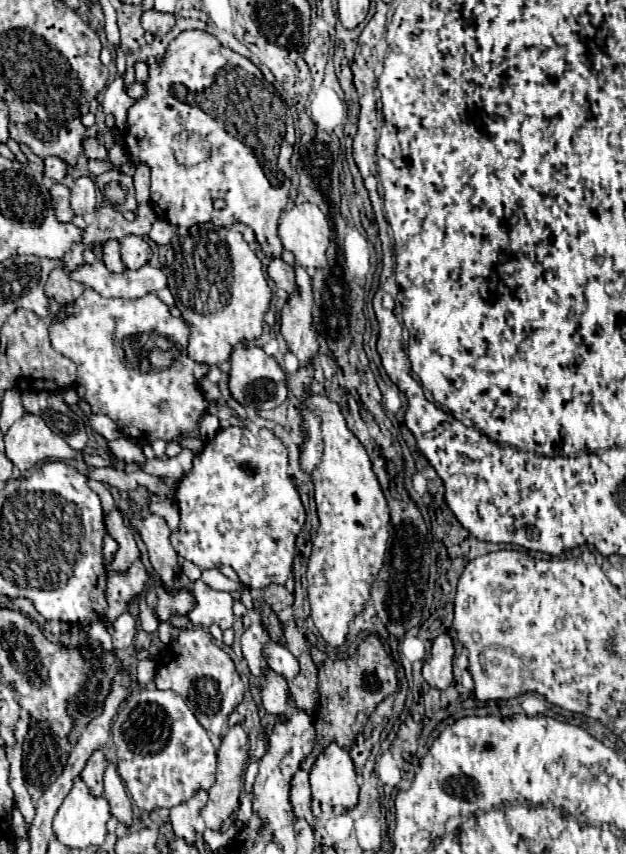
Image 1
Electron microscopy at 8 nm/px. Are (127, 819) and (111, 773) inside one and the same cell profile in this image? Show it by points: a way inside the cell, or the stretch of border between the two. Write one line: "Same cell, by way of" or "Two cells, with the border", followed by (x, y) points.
Same cell, by way of (119, 796)

